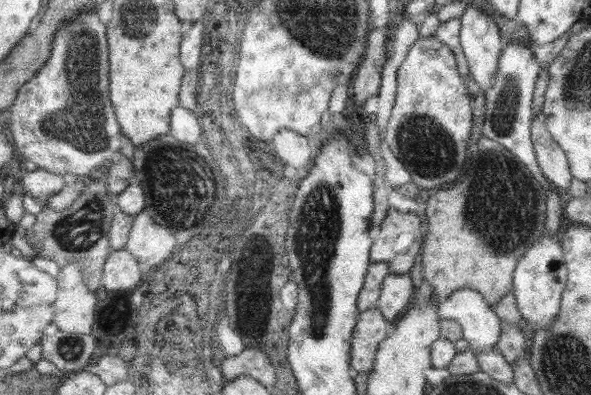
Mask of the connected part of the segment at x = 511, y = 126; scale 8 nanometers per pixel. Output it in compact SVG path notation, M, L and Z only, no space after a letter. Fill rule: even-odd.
M530 39L528 43L514 41L505 44L502 48L491 88L485 91L485 118L481 132L487 138L495 140L510 150L529 170L533 179L545 189L550 186L550 182L539 168L531 134L531 118L534 116L531 107L533 90L535 90L537 75L541 70L540 62L531 51L531 43L533 42Z

